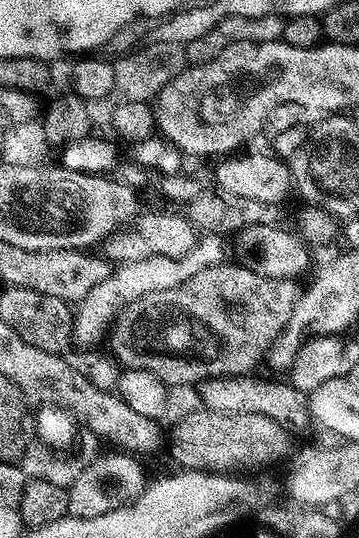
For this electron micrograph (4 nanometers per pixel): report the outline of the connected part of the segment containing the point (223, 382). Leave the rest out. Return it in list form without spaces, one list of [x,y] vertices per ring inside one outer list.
[[[249,374],[225,379],[206,379],[200,384],[201,406],[207,411],[219,411],[229,415],[263,415],[276,421],[287,433],[306,431],[312,427],[310,404],[305,391],[297,391],[289,382],[266,383],[260,379],[250,380]]]

